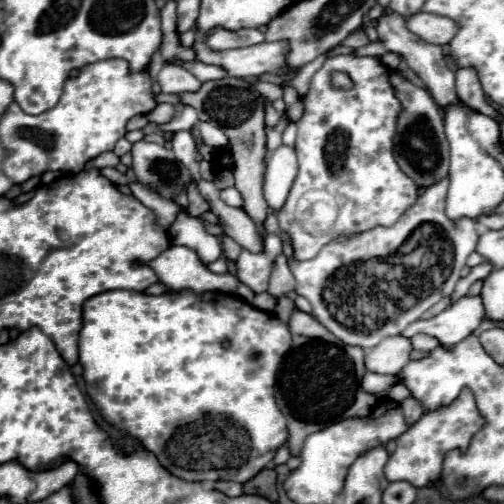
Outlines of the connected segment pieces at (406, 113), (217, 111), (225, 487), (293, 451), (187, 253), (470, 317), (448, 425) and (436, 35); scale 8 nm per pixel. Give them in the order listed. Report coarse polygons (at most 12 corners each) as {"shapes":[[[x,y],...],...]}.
{"shapes":[[[390,73],[402,113],[400,169],[418,187],[448,175],[444,113],[426,89]],[[238,77],[182,103],[230,139],[236,189],[264,241],[266,101]],[[216,481],[214,487],[228,497],[240,497],[242,485]],[[310,313],[288,319],[278,405],[290,455],[310,433],[368,417],[364,351]],[[172,245],[148,263],[170,293],[234,293],[190,247]],[[480,295],[440,315],[416,321],[442,345],[456,345],[484,319]],[[464,389],[396,439],[386,479],[430,487],[442,453],[466,449],[482,425]],[[432,13],[404,19],[408,31],[426,43],[448,45],[454,21]]]}

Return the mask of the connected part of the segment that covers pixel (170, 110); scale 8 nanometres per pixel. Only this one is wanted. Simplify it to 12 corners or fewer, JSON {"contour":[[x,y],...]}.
{"contour":[[160,103],[150,111],[150,123],[168,123],[174,117],[170,103]]}

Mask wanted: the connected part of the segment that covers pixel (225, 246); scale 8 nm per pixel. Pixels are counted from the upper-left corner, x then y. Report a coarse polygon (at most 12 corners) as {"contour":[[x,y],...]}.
{"contour":[[222,237],[224,259],[236,261],[242,247],[230,239]]}

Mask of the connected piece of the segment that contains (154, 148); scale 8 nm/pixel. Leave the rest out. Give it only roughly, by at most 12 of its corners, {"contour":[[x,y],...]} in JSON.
{"contour":[[132,145],[138,183],[176,199],[182,163],[164,145]]}

